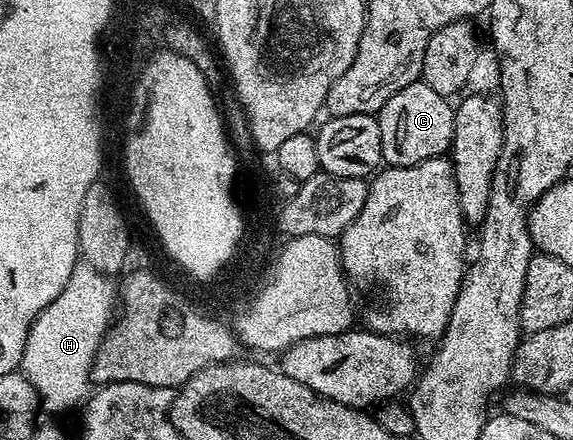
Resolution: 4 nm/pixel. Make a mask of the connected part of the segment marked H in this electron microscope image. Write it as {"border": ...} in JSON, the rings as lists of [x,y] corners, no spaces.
{"border":[[[79,262],[56,302],[48,305],[32,322],[24,342],[20,370],[30,379],[32,386],[36,386],[45,411],[46,408],[50,412],[77,409],[87,399],[92,388],[90,371],[100,342],[115,319],[116,305],[120,300],[119,289],[114,283],[111,277],[97,272],[90,264]]]}

